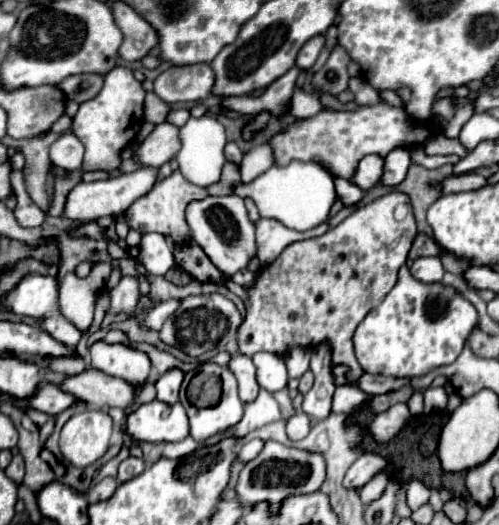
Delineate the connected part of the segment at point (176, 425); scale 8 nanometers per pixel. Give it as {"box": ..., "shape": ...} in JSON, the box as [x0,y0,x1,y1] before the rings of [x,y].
{"box":[128,399,188,443],"shape":[[[158,399],[144,403],[128,415],[128,435],[142,443],[182,441],[188,435],[186,411],[180,403],[168,405]]]}

